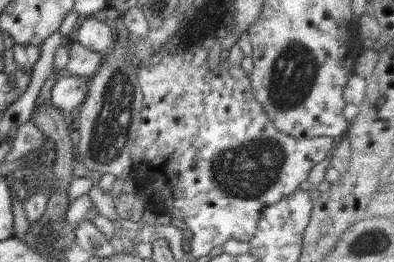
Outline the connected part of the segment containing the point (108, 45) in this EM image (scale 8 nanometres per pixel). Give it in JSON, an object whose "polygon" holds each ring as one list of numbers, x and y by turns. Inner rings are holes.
{"polygon":[[94,16,81,18,78,27,78,43,85,48,102,55,108,54,115,43,115,32,110,25]]}

